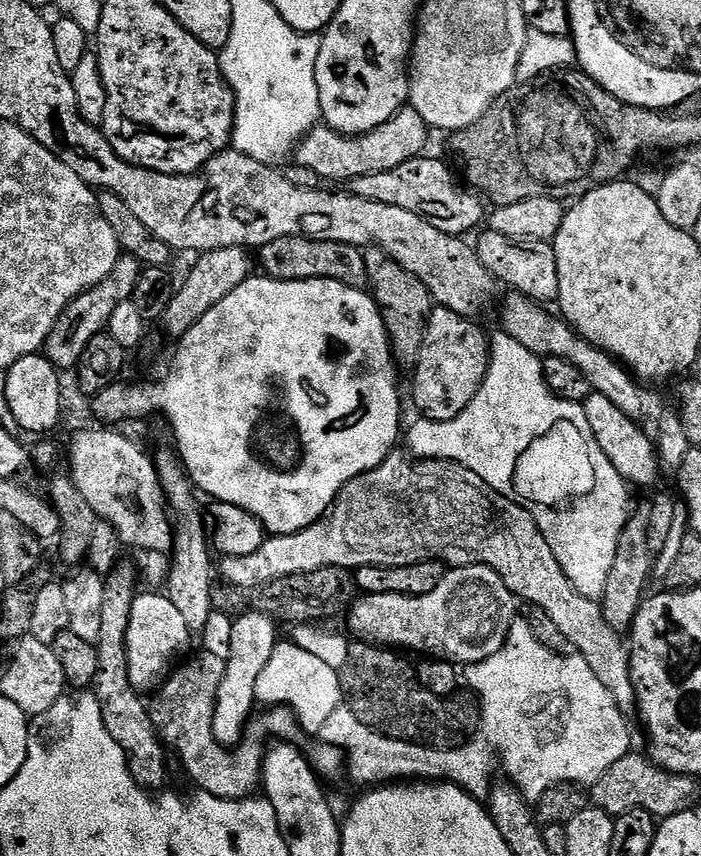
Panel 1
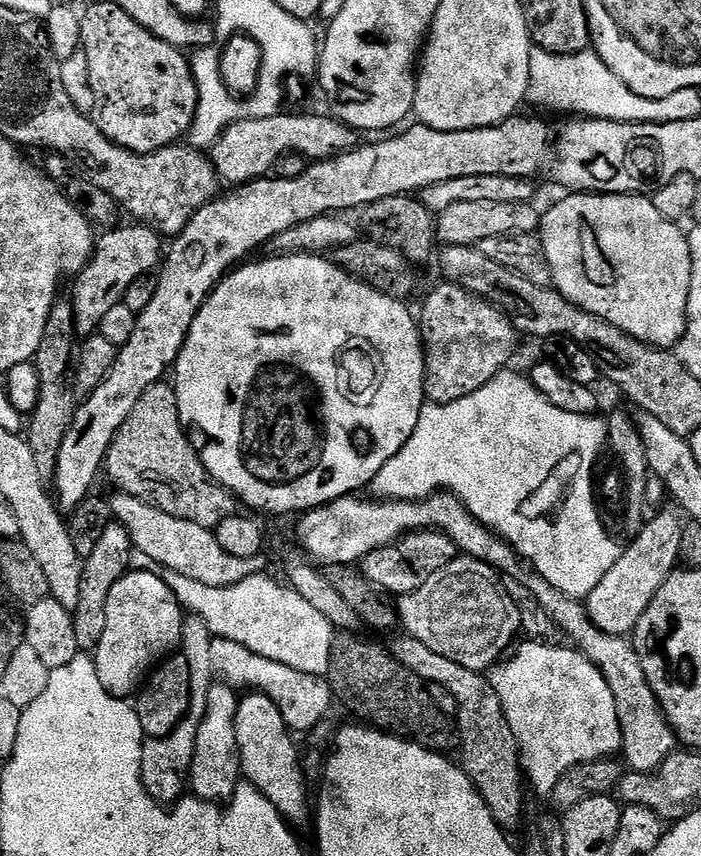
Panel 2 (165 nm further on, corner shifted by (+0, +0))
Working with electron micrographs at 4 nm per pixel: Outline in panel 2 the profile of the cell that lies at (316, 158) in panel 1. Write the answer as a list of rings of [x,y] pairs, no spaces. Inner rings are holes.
[[[335,115],[328,116],[271,116],[257,120],[239,120],[224,129],[210,151],[210,159],[216,166],[217,177],[225,185],[239,186],[252,180],[267,177],[284,156],[296,153],[308,162],[329,160],[342,152],[351,152],[357,147],[357,129],[349,128]]]

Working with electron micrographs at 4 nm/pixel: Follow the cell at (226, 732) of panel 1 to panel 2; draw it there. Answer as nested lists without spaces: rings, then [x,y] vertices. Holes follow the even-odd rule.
[[[213,683],[208,701],[206,714],[198,726],[198,738],[194,746],[194,758],[190,773],[190,792],[198,800],[219,805],[221,802],[231,801],[242,783],[242,769],[240,767],[240,753],[236,751],[238,738],[236,737],[236,705],[238,696],[228,684]]]

